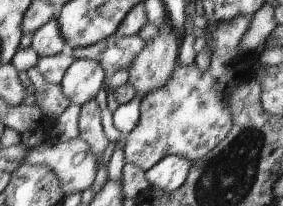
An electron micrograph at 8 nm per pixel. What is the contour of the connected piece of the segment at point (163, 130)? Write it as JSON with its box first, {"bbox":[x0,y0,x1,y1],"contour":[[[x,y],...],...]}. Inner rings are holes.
{"bbox":[123,16,256,172],"contour":[[[234,16],[232,20],[218,22],[209,27],[212,36],[210,64],[203,72],[193,64],[177,64],[170,80],[142,97],[139,104],[139,117],[136,126],[124,140],[123,155],[126,163],[138,166],[146,172],[165,156],[182,156],[191,163],[204,159],[230,130],[230,112],[226,106],[228,94],[241,81],[255,76],[252,70],[256,57],[238,54],[238,42],[248,30],[251,16]]]}

